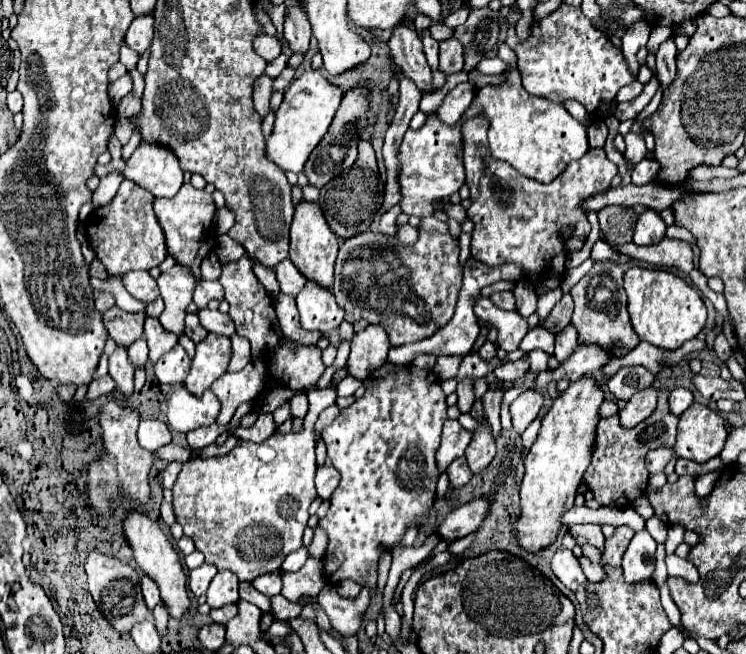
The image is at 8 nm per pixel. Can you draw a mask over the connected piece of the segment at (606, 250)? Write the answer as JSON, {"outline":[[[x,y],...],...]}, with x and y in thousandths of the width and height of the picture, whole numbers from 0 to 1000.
{"outline":[[[802,367],[794,378],[792,396],[796,399],[826,398],[838,402],[846,396],[835,388],[828,388],[811,370]]]}

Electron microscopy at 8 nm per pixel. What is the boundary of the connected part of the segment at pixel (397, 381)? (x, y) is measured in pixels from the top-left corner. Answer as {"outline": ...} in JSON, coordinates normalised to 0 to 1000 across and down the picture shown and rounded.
{"outline":[[[550,558],[499,583],[491,592],[488,607],[477,610],[472,622],[458,625],[448,647],[432,659],[440,699],[456,723],[456,739],[442,760],[440,787],[426,800],[442,821],[442,833],[434,849],[434,876],[445,894],[469,882],[483,894],[493,891],[501,904],[509,846],[520,843],[525,830],[539,824],[547,803],[560,806],[571,794],[571,781],[576,781],[584,760],[584,735],[590,723],[584,720],[582,696],[590,680],[592,650],[601,641],[598,625],[598,604],[590,583],[582,580],[579,570],[574,583],[571,564]]]}

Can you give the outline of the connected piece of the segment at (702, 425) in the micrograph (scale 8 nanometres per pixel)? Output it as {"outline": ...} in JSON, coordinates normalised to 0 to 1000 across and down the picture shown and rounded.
{"outline":[[[928,616],[928,622],[912,635],[903,690],[914,702],[946,708],[949,702],[965,696],[973,668],[971,638],[944,619]]]}

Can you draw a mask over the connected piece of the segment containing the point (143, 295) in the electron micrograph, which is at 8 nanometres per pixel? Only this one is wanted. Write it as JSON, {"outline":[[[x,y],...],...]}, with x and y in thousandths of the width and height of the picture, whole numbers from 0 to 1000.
{"outline":[[[172,414],[166,424],[164,424],[164,433],[169,439],[169,445],[193,460],[193,463],[201,463],[206,460],[214,448],[212,448],[212,439],[209,439],[209,427],[201,424],[198,414]]]}

